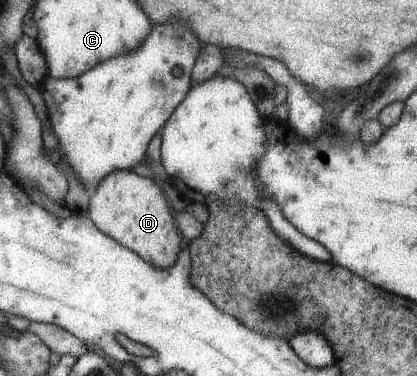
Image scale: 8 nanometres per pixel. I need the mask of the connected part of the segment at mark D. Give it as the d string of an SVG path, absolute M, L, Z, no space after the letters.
M113 170L95 186L95 193L88 198L87 214L99 231L118 240L153 267L167 269L177 261L179 233L167 199L151 177L141 175L139 170Z

